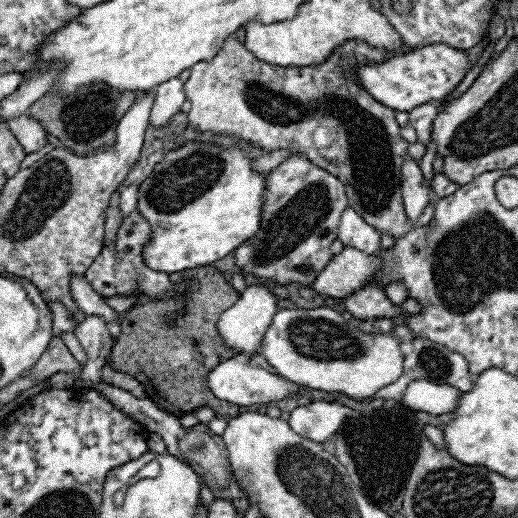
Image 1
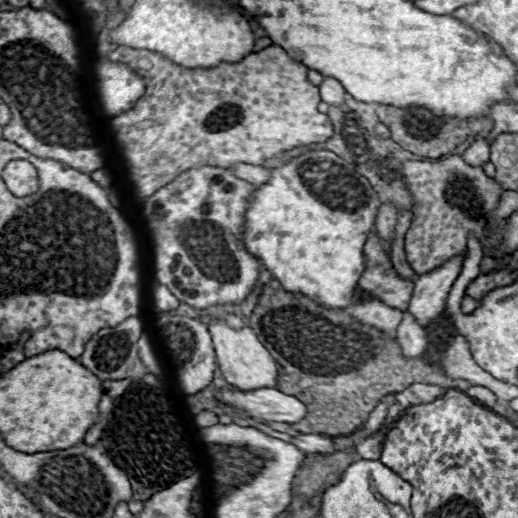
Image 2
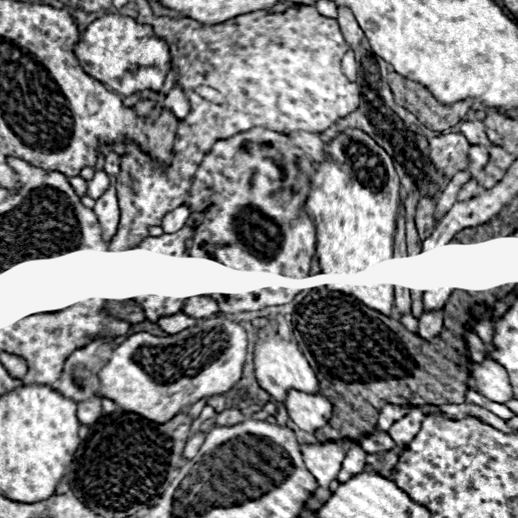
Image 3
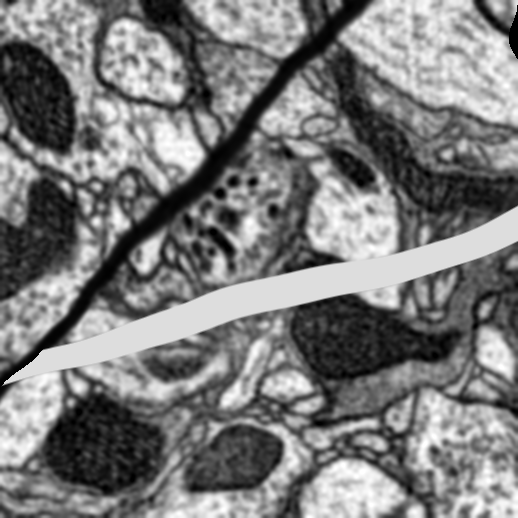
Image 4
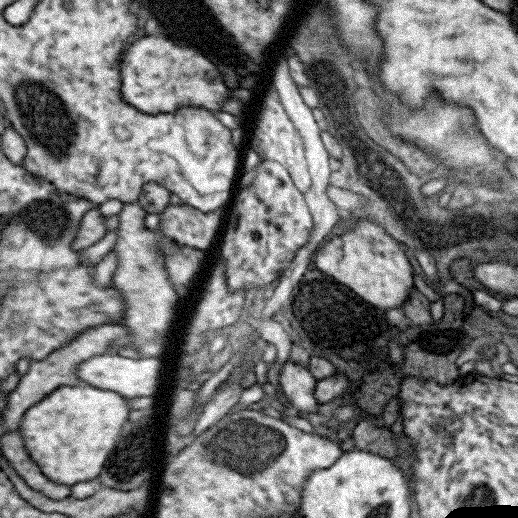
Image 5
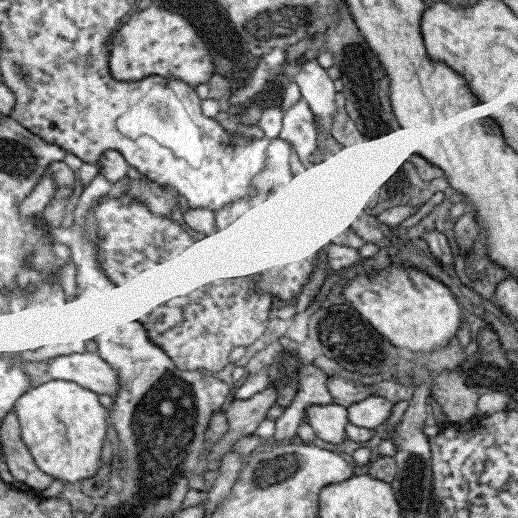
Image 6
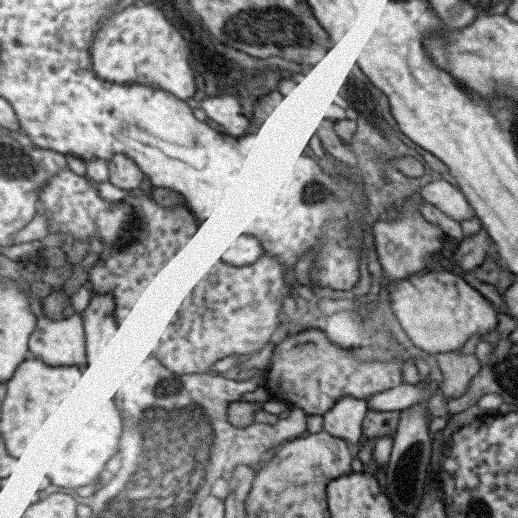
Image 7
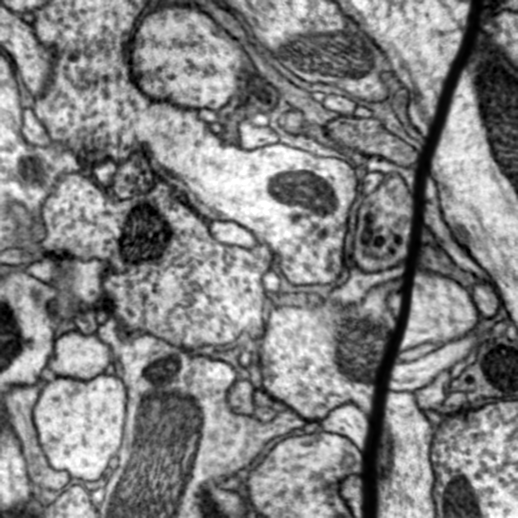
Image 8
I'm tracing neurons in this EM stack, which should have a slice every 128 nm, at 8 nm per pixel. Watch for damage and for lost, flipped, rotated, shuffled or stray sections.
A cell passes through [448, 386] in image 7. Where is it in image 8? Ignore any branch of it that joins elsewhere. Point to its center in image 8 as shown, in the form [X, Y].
[432, 397]

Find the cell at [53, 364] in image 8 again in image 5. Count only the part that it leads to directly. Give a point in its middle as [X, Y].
[139, 378]

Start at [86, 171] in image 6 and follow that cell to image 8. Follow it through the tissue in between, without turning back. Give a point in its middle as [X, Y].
[105, 172]

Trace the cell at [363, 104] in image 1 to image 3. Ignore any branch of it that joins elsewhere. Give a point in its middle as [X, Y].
[282, 69]

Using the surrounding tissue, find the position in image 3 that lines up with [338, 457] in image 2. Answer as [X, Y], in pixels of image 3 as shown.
[341, 472]

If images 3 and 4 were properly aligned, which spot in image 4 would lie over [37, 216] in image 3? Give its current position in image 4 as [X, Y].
[44, 225]

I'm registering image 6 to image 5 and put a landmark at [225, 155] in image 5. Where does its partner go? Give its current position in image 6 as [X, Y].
[187, 132]

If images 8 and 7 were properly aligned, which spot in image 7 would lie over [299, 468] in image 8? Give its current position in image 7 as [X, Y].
[303, 474]

